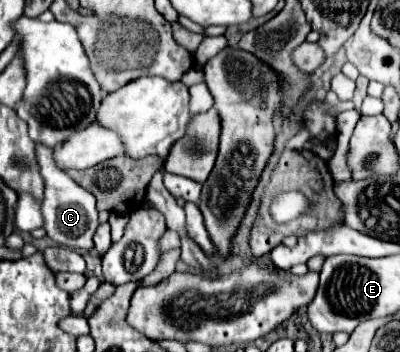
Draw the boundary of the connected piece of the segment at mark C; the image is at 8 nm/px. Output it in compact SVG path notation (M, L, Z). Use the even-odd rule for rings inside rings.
M36 145L36 155L40 161L42 177L46 181L46 193L42 201L42 215L44 215L44 231L46 235L56 243L72 249L82 249L82 251L92 251L94 249L94 231L98 227L98 211L96 211L96 199L92 193L84 191L68 173L62 169L56 169L52 161L52 149L44 145Z

